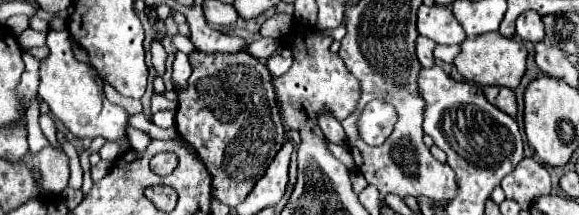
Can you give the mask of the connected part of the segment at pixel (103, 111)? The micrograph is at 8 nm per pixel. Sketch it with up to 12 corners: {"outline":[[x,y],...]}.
{"outline":[[49,30],[39,98],[79,138],[127,148],[129,114],[97,70]]}

